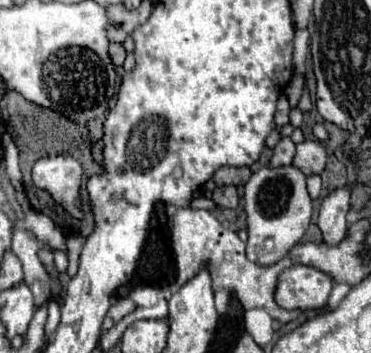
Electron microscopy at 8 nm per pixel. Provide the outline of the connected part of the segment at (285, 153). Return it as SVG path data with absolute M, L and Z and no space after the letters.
M283 137L277 147L273 149L273 157L269 161L269 167L283 167L283 165L291 165L295 157L295 143L289 137Z

